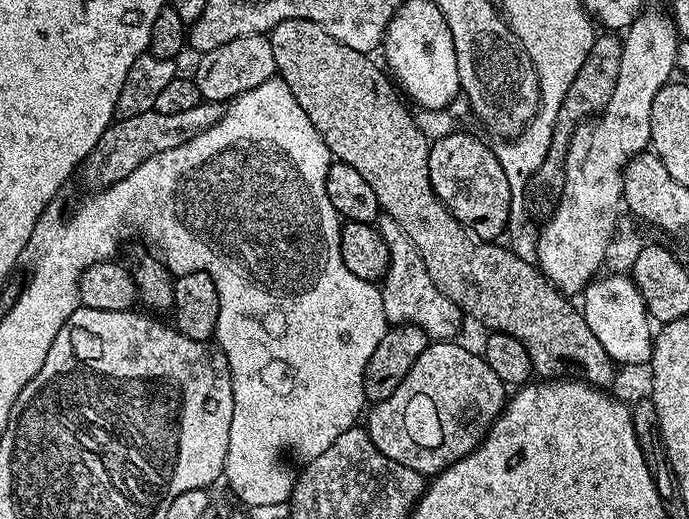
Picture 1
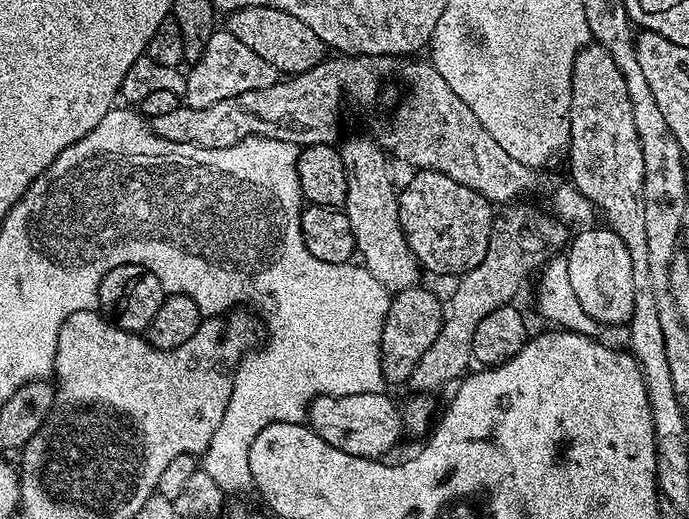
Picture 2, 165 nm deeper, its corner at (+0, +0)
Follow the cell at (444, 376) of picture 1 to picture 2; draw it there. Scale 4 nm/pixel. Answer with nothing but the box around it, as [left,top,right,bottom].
[306,392,434,460]

